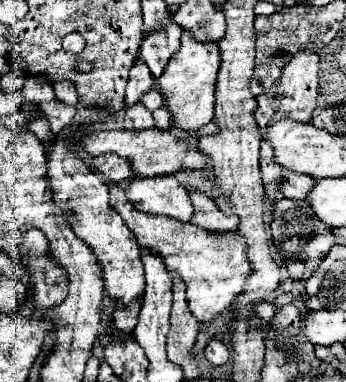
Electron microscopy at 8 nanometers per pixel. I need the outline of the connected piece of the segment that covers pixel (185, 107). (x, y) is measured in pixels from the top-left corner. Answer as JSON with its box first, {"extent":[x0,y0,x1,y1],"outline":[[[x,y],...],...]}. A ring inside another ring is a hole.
{"extent":[158,30,220,130],"outline":[[[190,30],[182,34],[182,46],[168,62],[158,84],[168,100],[174,124],[182,130],[198,130],[214,118],[214,86],[220,68],[218,42],[198,42]]]}

